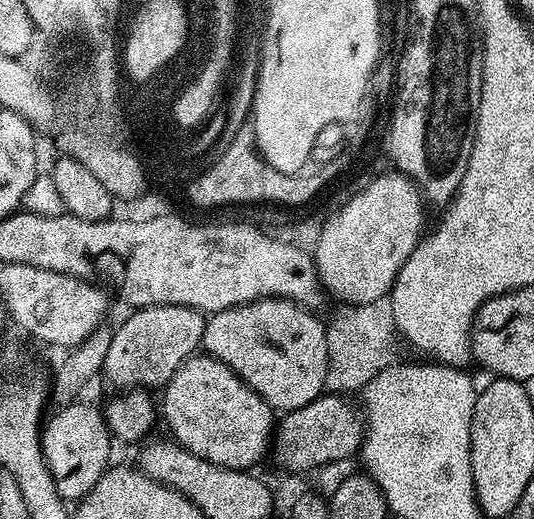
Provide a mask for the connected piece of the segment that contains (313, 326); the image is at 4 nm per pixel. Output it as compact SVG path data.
M258 298L255 302L246 302L245 304L234 306L228 310L214 311L214 313L206 319L203 328L203 341L201 346L210 357L216 358L219 362L226 364L245 385L249 388L253 388L253 392L260 394L261 397L271 406L272 411L286 412L289 410L296 410L297 408L305 408L305 404L309 404L313 399L324 393L327 368L325 322L323 318L319 319L318 316L315 315L315 312L312 312L308 307L300 303L289 302L285 298Z

